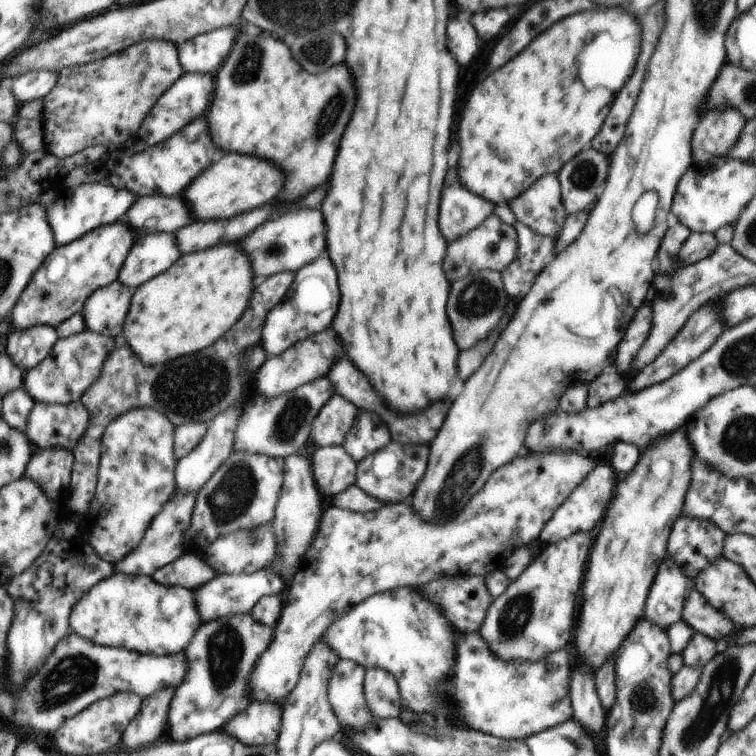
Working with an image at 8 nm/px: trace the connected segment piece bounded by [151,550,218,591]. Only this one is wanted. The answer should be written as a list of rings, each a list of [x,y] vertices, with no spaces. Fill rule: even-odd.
[[[188,552],[153,572],[151,577],[164,586],[179,586],[195,590],[211,581],[217,574],[198,552]]]

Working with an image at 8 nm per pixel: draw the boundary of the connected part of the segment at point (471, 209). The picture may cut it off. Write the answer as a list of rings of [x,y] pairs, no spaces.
[[[452,184],[442,190],[442,208],[438,226],[448,242],[478,228],[486,218],[494,214],[494,205],[481,196],[472,194],[460,184]]]

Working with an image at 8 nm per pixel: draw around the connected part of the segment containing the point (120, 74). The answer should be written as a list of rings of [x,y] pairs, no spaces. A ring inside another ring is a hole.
[[[162,38],[145,39],[102,60],[61,70],[56,86],[43,98],[44,148],[58,158],[96,145],[124,148],[156,101],[183,72],[177,46]]]

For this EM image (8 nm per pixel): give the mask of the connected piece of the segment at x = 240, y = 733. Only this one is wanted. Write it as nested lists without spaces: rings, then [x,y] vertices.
[[[252,702],[248,710],[237,714],[223,727],[226,734],[244,745],[269,745],[276,742],[282,720],[282,708],[270,702]]]

